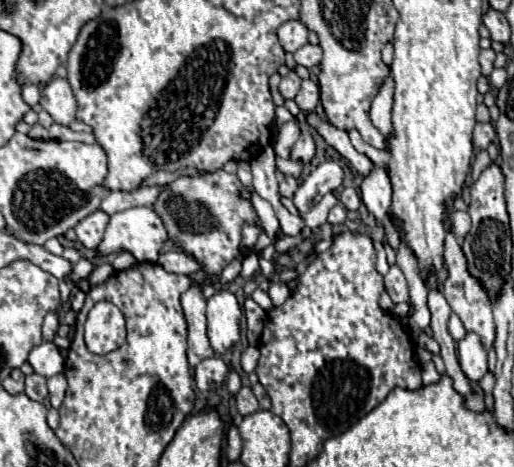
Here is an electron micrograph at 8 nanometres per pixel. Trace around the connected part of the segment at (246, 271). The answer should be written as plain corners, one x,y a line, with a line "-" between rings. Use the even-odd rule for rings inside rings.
249,251
249,253
245,255
245,259
243,259
243,267
241,267
239,277
241,277
241,279
249,279
257,269
259,269
259,257
257,257
253,251

